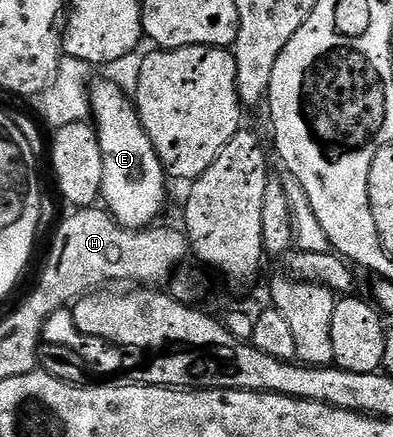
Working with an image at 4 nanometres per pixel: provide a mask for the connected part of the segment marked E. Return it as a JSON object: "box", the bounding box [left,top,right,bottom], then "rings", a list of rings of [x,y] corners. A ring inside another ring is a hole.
{"box":[91,81,166,229],"rings":[[[100,81],[91,86],[92,116],[98,143],[102,151],[103,208],[126,229],[146,229],[160,213],[164,201],[166,174],[146,131],[140,125],[135,104],[112,81]]]}

